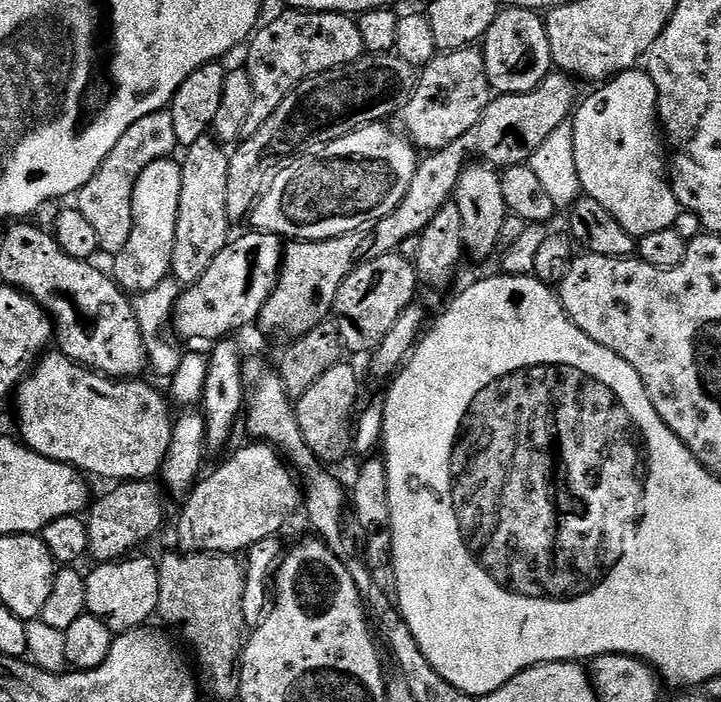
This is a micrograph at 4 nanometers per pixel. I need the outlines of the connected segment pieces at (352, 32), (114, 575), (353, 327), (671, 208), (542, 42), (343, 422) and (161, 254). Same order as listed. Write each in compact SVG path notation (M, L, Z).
M288 10L268 25L257 27L247 41L250 82L254 82L254 103L246 126L242 126L242 137L253 136L262 130L266 118L278 110L278 106L292 89L310 76L317 76L335 68L346 66L365 55L362 34L358 34L356 20L342 12L302 12Z
M137 555L135 558L125 558L111 564L96 564L93 572L86 576L86 609L91 615L97 616L113 634L129 632L135 628L145 627L151 616L157 615L158 588L160 586L160 569L157 561L147 560L146 557Z
M389 254L365 259L342 282L332 311L336 315L336 328L349 353L371 353L380 345L382 338L390 334L390 326L398 322L402 310L406 310L417 299L418 273L415 263L409 257L407 260L400 255Z
M633 70L597 88L600 89L585 104L583 101L575 109L571 121L574 162L578 162L583 195L604 206L632 237L673 227L682 209L666 167L654 82L647 71Z
M501 7L482 41L486 78L493 93L505 96L529 92L538 87L549 72L553 71L550 38L544 21L545 17L531 8Z
M341 362L330 366L306 394L302 394L295 401L296 417L302 426L302 436L306 438L308 448L316 459L321 462L340 460L344 455L353 451L354 417L358 412L360 400L360 376L348 365Z
M175 159L150 162L138 182L134 182L132 195L132 229L126 246L115 253L114 279L125 293L139 294L154 290L158 282L169 279L174 254L174 230L178 230L178 198L182 198L182 170Z

